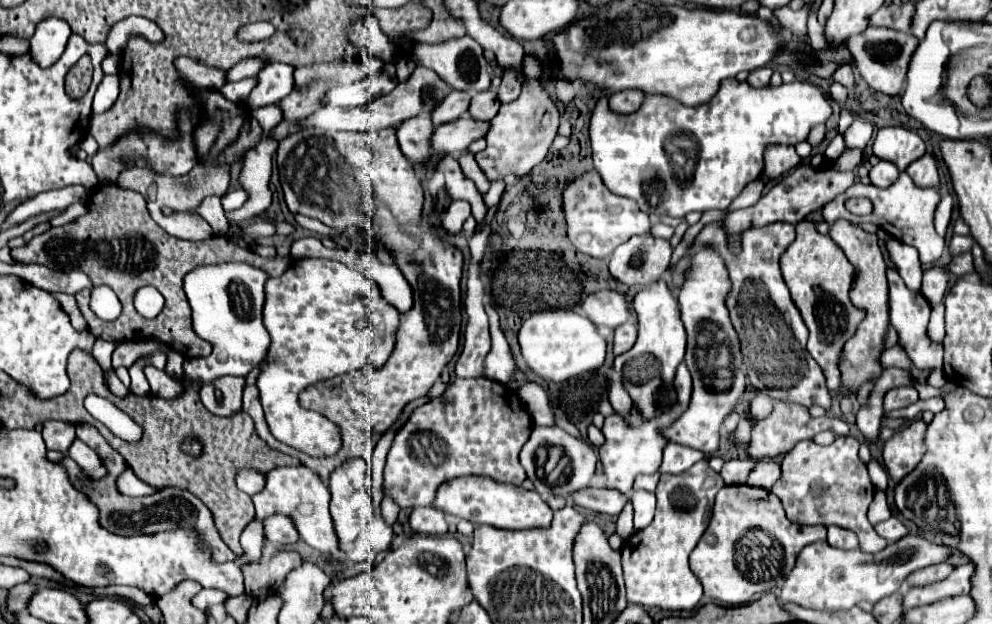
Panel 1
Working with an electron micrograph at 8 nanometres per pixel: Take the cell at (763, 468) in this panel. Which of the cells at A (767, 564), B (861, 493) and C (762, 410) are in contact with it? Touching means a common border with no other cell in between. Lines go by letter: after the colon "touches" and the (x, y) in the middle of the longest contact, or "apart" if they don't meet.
A: touches (757, 486)
B: touches (780, 475)
C: apart

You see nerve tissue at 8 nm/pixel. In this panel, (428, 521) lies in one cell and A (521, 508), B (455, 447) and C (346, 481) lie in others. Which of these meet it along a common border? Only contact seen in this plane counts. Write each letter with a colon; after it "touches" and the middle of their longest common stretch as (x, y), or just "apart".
A: touches (440, 510)
B: touches (421, 505)
C: apart

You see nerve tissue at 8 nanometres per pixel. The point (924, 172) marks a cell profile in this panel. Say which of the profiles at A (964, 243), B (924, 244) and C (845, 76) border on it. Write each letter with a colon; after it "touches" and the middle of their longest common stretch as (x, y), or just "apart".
A: apart
B: touches (917, 185)
C: apart

